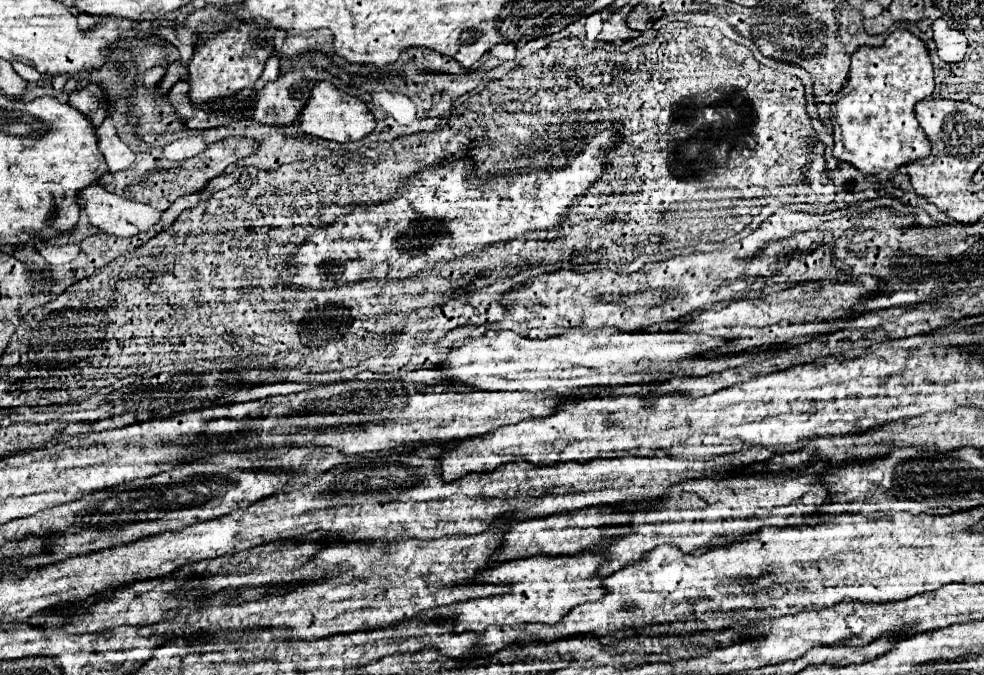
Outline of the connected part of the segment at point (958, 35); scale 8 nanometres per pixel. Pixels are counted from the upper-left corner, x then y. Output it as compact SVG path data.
M936 20L932 24L932 30L934 30L934 42L936 42L938 56L944 62L962 62L966 56L966 48L968 48L966 36L960 30L954 30L944 20Z

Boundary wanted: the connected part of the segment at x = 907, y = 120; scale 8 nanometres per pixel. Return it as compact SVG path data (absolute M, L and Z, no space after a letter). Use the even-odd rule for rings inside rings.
M894 30L880 48L868 48L868 46L860 48L856 54L852 54L848 86L840 92L840 96L836 94L832 102L834 158L852 164L862 174L880 174L882 170L894 172L904 164L930 156L930 142L914 116L914 104L932 96L932 92L934 92L932 60L928 56L924 42L914 34L910 34L908 30Z

